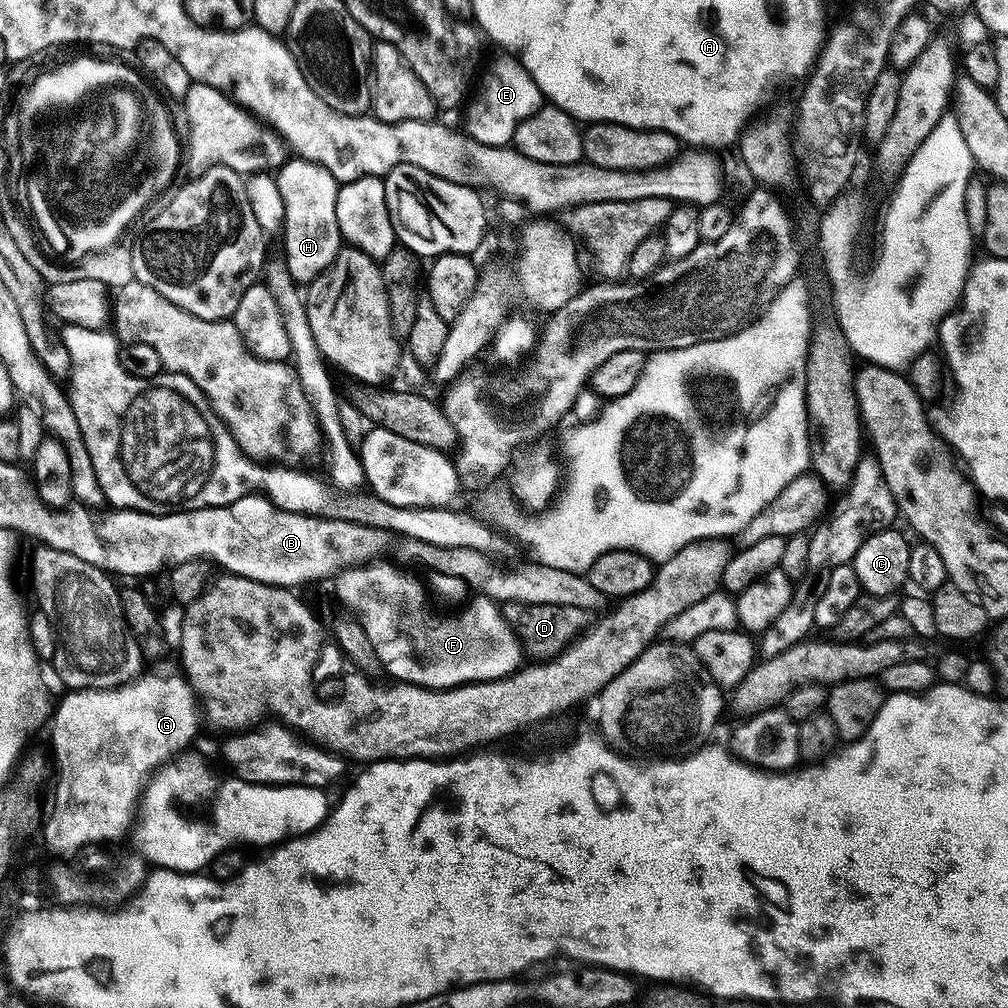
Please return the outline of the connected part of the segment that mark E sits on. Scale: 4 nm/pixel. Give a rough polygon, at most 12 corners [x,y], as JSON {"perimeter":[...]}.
{"perimeter":[[512,54],[471,93],[463,131],[486,146],[512,135],[545,103]]}

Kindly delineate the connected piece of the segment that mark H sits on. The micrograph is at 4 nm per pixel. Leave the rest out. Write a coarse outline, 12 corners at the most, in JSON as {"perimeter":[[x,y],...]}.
{"perimeter":[[289,158],[275,173],[282,255],[307,286],[342,247],[340,184]]}

